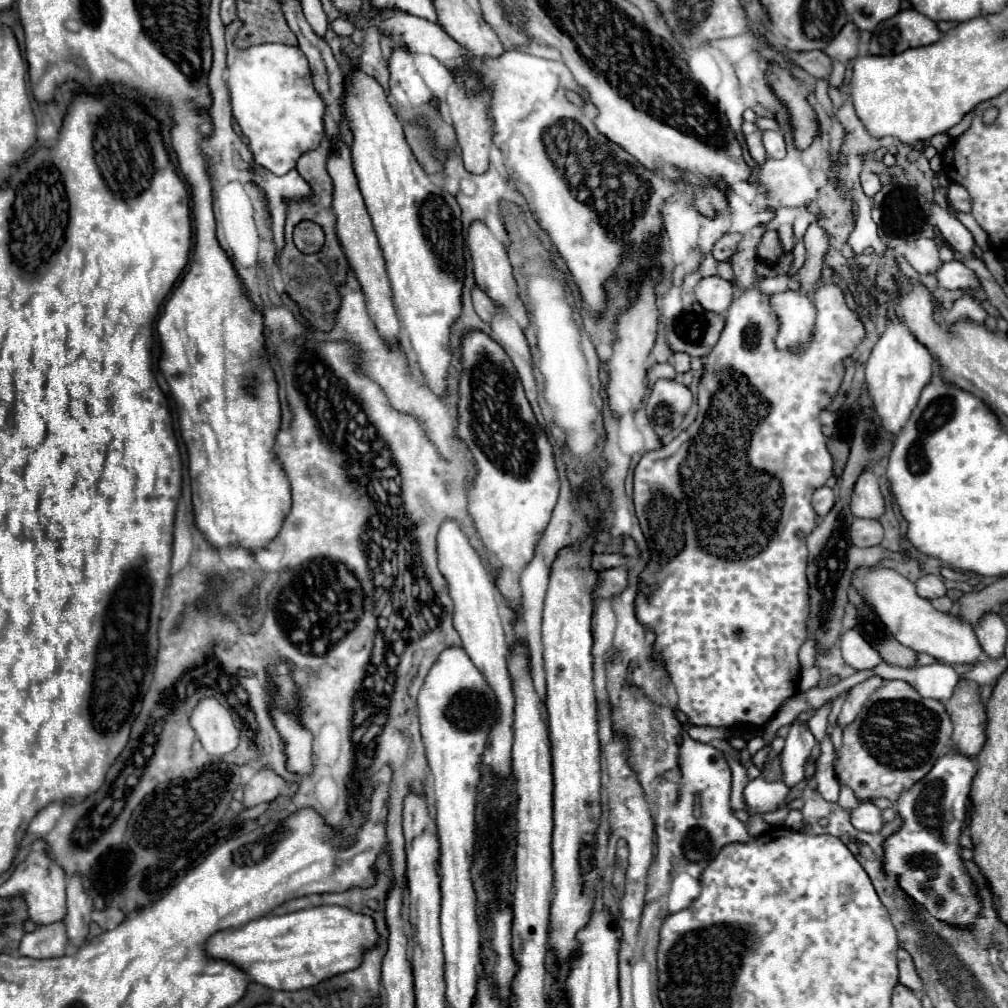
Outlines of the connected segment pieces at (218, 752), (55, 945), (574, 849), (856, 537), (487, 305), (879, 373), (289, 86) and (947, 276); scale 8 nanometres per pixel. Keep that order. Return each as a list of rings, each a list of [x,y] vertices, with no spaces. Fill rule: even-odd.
[[[203,697],[203,699],[197,703],[197,707],[191,711],[189,723],[191,723],[193,731],[197,733],[203,749],[205,749],[209,755],[223,757],[223,755],[231,753],[231,751],[237,747],[237,743],[239,743],[239,731],[237,731],[237,727],[233,725],[231,713],[229,713],[215,697]]]
[[[53,921],[47,925],[37,925],[35,931],[25,933],[19,953],[25,957],[45,959],[45,957],[61,957],[67,945],[67,927],[65,921]]]
[[[589,541],[583,545],[569,545],[563,547],[553,565],[549,587],[545,595],[545,609],[543,609],[543,659],[545,659],[545,673],[547,673],[547,713],[549,713],[549,731],[551,731],[551,747],[553,747],[553,883],[555,883],[555,897],[551,903],[551,931],[549,931],[549,945],[559,949],[559,961],[565,969],[567,957],[571,949],[575,949],[575,929],[587,921],[587,897],[583,897],[583,883],[597,881],[597,869],[589,875],[583,875],[579,869],[579,849],[583,843],[595,845],[595,833],[601,823],[601,767],[599,767],[599,739],[597,739],[597,707],[593,695],[593,657],[591,657],[591,615],[593,615],[593,599],[595,587],[599,585],[601,577],[597,569],[591,567],[593,547]]]
[[[855,519],[851,523],[851,541],[855,547],[873,547],[883,541],[883,527],[877,519]]]
[[[475,285],[475,287],[471,289],[471,297],[473,297],[473,305],[475,305],[477,315],[479,315],[483,321],[491,323],[491,317],[493,317],[493,313],[495,313],[495,307],[493,307],[493,301],[487,297],[487,293],[485,293],[479,285]]]
[[[889,319],[885,333],[879,337],[865,365],[867,389],[873,399],[879,425],[887,433],[891,433],[893,437],[901,433],[901,429],[911,417],[911,411],[917,405],[923,385],[931,379],[931,375],[933,375],[933,357],[929,355],[929,351],[911,335],[911,331],[901,321]]]
[[[235,19],[225,29],[227,39],[227,85],[231,93],[233,117],[249,141],[253,161],[275,175],[285,175],[295,169],[297,159],[319,147],[323,139],[323,99],[311,85],[307,59],[299,47],[280,43],[265,43],[235,49],[233,39],[241,29]]]
[[[953,259],[949,263],[943,263],[935,271],[937,285],[943,289],[975,289],[979,285],[979,279],[971,269],[967,269],[961,261]]]

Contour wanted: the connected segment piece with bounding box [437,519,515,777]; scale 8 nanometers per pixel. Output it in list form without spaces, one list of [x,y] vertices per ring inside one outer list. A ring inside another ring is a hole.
[[[447,519],[441,523],[437,533],[437,563],[439,571],[447,581],[447,589],[453,601],[453,627],[461,637],[463,649],[475,663],[475,667],[487,677],[487,683],[495,689],[499,697],[499,725],[491,729],[491,737],[487,743],[487,753],[483,759],[483,767],[487,773],[497,777],[507,777],[511,773],[511,743],[513,743],[513,691],[507,671],[507,653],[509,645],[505,639],[503,621],[499,617],[499,603],[497,603],[497,587],[491,579],[489,569],[485,567],[481,555],[471,547],[467,535],[461,531],[459,523]]]

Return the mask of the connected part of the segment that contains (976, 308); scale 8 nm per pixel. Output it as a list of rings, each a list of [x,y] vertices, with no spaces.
[[[963,295],[963,297],[959,297],[959,299],[953,303],[953,307],[943,315],[943,323],[949,325],[949,323],[955,323],[955,321],[959,321],[959,319],[963,319],[963,317],[973,319],[973,321],[977,321],[977,323],[983,323],[985,317],[987,317],[987,311],[983,309],[983,305],[981,305],[979,299],[975,299],[973,295]]]

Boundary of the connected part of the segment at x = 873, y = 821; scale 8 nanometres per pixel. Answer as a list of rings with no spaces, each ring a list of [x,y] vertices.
[[[861,801],[853,811],[851,811],[851,823],[859,831],[867,833],[877,833],[883,825],[881,811],[871,803],[871,801]]]

